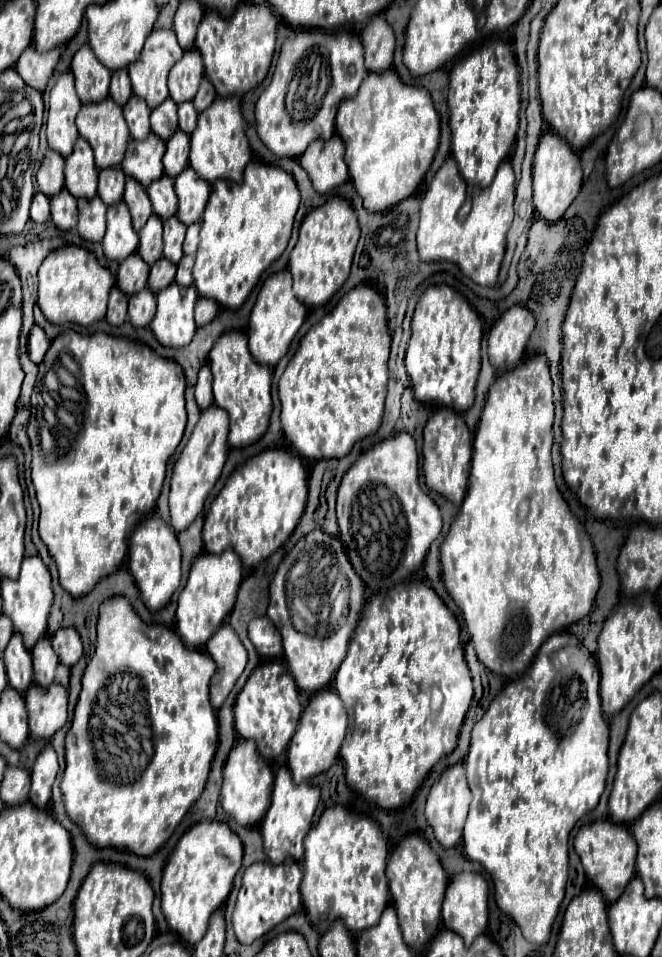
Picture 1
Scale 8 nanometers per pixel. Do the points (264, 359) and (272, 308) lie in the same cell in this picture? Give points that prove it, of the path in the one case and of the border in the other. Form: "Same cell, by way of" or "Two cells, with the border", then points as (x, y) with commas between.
Same cell, by way of (275, 347)

